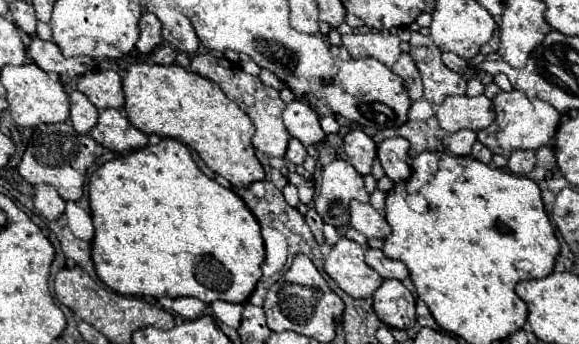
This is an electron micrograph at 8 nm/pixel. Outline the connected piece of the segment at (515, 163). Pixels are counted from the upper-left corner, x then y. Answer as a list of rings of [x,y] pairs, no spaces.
[[[516,149],[508,157],[508,167],[516,175],[528,175],[536,167],[536,153],[528,149]]]

